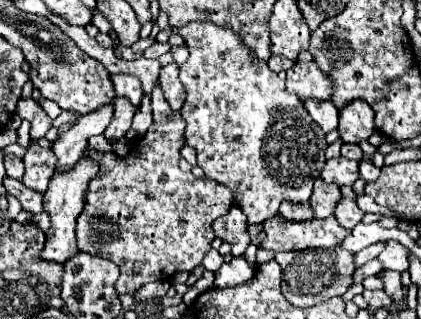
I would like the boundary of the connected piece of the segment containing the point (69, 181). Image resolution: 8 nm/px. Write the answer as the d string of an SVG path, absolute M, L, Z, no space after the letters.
M82 156L80 162L66 174L56 174L50 180L48 190L44 192L44 210L50 214L52 218L52 226L46 232L46 244L40 252L42 260L48 262L58 262L64 264L68 262L68 258L72 258L78 252L76 246L76 236L74 236L74 228L76 228L76 218L84 208L84 194L88 190L88 182L98 174L98 166L96 162L92 162L88 156Z

